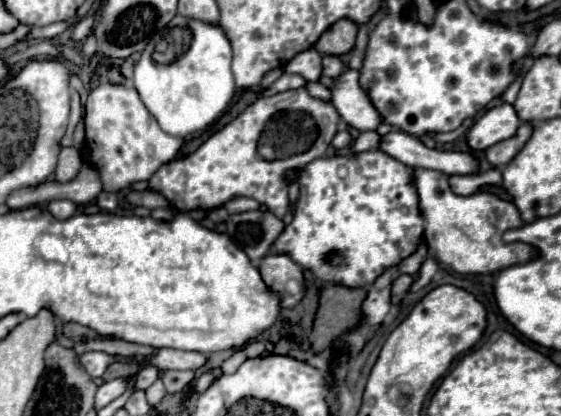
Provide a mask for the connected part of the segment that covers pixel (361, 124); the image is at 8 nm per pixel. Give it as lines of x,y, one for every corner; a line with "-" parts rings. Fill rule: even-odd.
346,69
338,75
330,87
330,93
330,103
350,127
358,131
372,131
382,123
378,111
370,105
368,95
358,85
358,71

